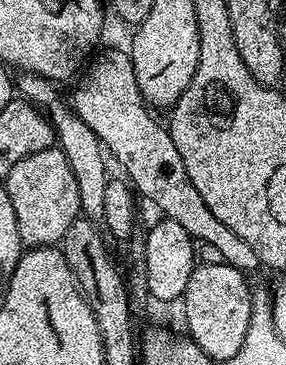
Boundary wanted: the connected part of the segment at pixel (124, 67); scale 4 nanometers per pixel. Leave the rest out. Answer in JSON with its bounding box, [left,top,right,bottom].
[70,49,261,273]

